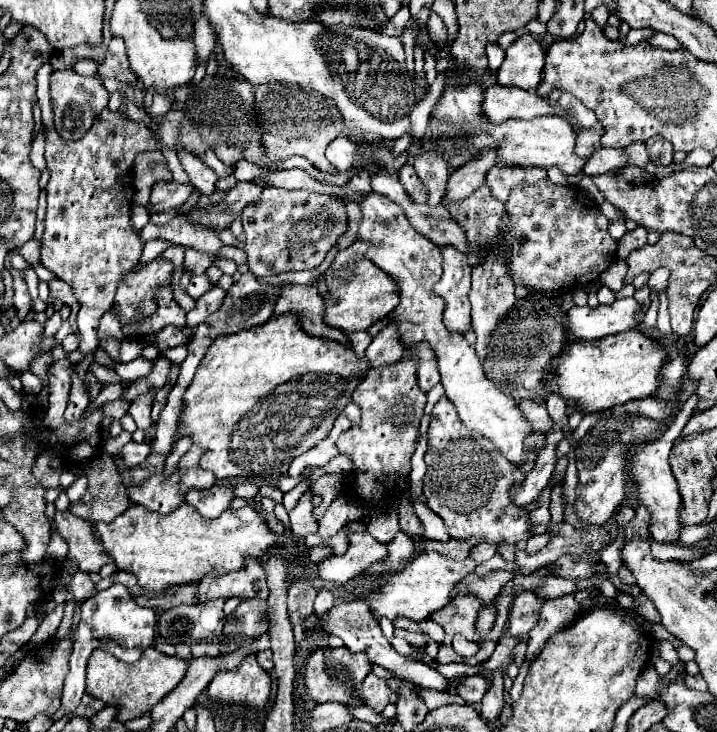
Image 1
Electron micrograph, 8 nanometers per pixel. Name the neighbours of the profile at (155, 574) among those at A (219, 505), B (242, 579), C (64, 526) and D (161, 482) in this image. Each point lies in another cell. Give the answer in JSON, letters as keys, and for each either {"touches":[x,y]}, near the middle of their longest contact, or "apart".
{"A":{"touches":[200,514]},"B":{"touches":[232,570]},"C":{"touches":[106,552]},"D":{"touches":[156,509]}}

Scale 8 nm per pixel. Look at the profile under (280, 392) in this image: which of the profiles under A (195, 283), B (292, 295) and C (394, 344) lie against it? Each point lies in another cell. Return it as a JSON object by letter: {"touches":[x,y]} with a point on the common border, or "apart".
{"A":"apart","B":{"touches":[310,332]},"C":{"touches":[368,360]}}

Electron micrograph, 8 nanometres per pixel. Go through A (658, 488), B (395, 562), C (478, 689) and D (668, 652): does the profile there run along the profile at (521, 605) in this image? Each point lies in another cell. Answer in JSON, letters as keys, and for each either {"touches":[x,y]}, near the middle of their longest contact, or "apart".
{"A":"apart","B":"apart","C":"apart","D":"apart"}

